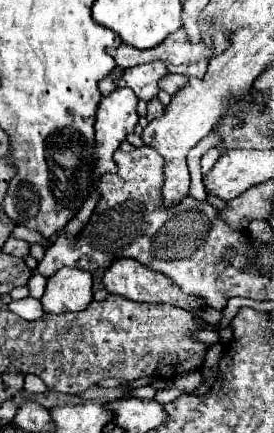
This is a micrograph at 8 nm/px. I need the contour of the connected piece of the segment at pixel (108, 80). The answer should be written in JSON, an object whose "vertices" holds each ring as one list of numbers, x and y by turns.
{"vertices":[[115,67,113,71,99,83,99,90,103,97,110,95,115,89,117,89,117,85,115,80,121,75,121,67]]}

